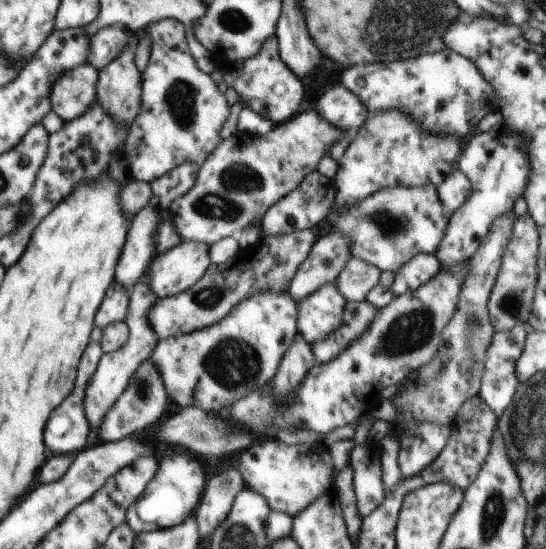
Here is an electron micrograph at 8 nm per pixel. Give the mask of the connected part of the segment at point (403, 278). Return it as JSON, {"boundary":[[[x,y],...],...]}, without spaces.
{"boundary":[[[435,254],[415,255],[395,272],[395,280],[389,289],[396,297],[401,296],[416,291],[431,281],[437,273],[440,273],[439,261]]]}

